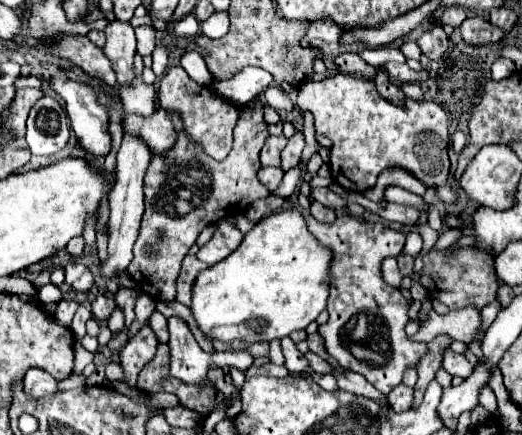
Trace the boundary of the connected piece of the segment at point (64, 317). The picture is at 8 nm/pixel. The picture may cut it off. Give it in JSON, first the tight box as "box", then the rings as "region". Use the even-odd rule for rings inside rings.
{"box":[55,299,80,327],"region":[[[62,299],[55,310],[55,318],[61,322],[62,326],[70,327],[75,312],[80,304],[76,301]]]}

